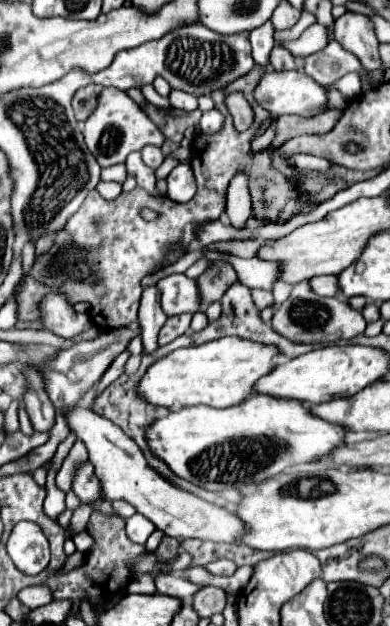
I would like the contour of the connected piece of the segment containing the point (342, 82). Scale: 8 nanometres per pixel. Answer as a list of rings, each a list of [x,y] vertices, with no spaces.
[[[349,73],[349,75],[343,75],[339,81],[335,81],[333,85],[327,85],[325,89],[327,89],[327,91],[337,89],[337,91],[341,91],[347,99],[353,99],[353,97],[357,97],[357,87],[361,89],[361,79],[357,77],[357,73]]]

